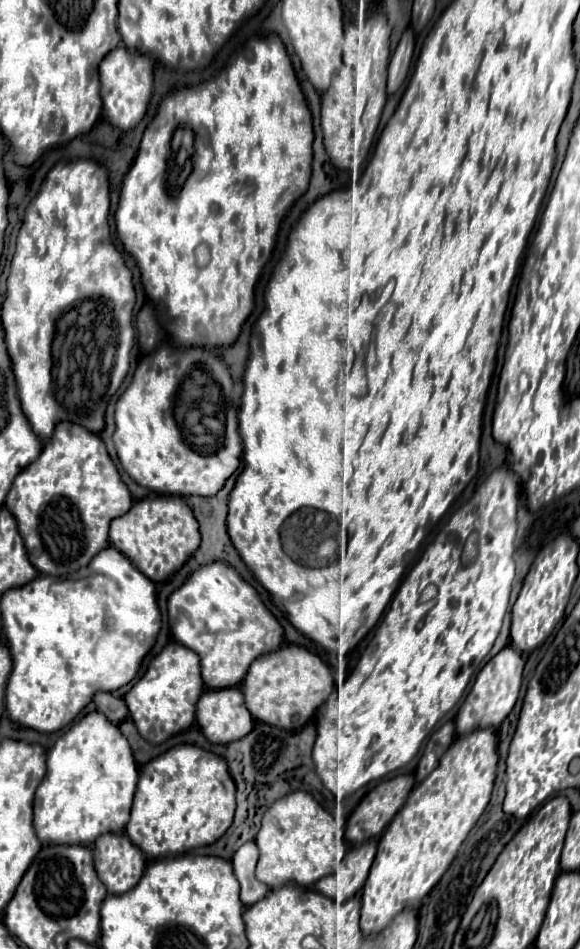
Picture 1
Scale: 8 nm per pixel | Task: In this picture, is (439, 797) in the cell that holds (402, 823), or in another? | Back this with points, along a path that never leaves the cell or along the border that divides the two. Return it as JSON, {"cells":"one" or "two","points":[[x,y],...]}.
{"cells":"one","points":[[408,813]]}

